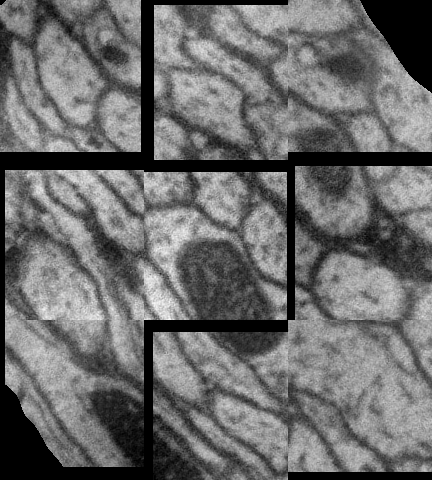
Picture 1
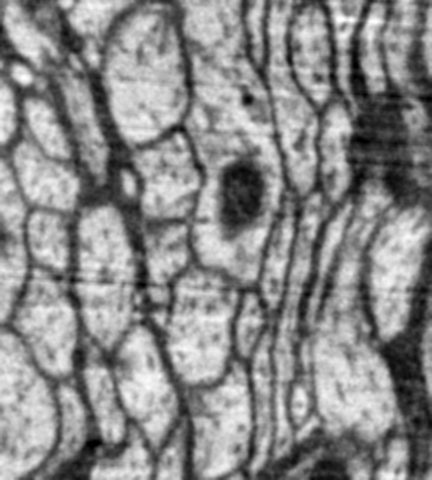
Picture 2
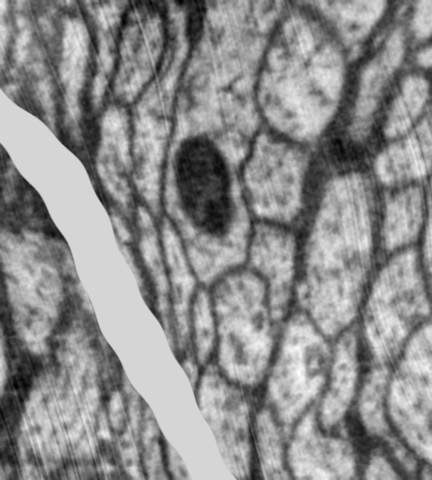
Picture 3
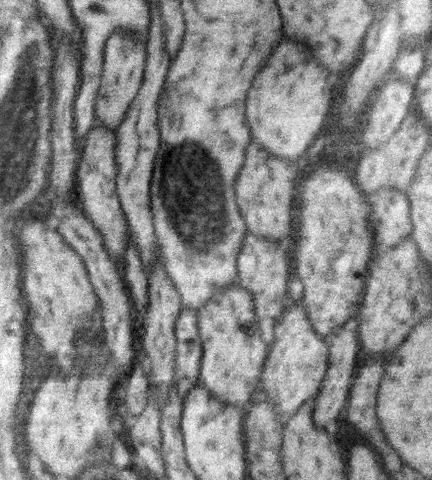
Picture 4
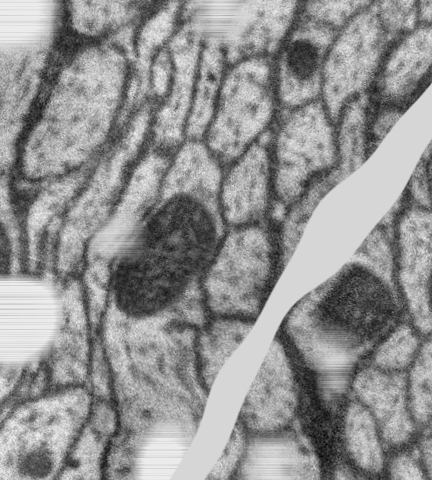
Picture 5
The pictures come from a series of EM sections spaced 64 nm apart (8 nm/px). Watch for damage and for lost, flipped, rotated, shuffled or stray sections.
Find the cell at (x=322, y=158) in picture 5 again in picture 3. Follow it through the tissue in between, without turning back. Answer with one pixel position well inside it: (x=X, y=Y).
(x=300, y=374)

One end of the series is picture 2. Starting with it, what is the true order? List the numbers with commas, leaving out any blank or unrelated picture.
2, 3, 4, 1, 5

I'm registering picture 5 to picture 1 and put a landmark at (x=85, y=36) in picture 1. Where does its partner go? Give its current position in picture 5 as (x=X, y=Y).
(x=302, y=21)

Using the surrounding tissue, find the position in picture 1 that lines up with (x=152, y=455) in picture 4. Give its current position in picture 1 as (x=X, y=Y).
(x=19, y=115)

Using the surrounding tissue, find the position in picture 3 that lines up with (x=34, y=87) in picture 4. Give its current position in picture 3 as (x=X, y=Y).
(x=45, y=79)

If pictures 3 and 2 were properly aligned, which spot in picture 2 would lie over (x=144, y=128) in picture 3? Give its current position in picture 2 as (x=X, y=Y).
(x=303, y=140)

